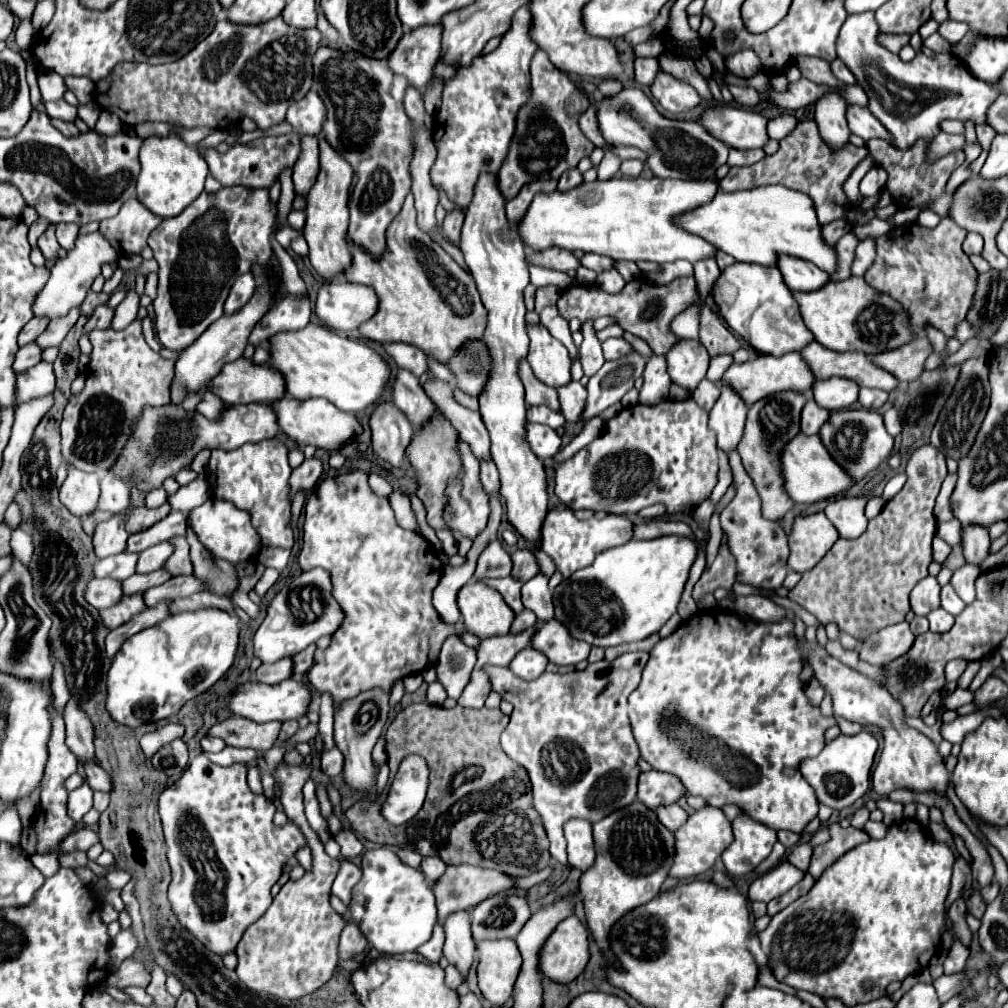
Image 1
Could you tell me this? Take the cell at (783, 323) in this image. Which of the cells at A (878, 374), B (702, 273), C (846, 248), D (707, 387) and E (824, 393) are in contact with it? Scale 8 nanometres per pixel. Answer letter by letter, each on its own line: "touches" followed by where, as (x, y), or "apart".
A: touches (805, 345)
B: touches (713, 283)
C: apart
D: apart
E: apart

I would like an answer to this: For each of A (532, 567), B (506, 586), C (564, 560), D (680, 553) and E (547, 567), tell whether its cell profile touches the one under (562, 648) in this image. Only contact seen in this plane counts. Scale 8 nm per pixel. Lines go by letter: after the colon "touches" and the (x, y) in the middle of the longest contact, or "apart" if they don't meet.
A: apart
B: apart
C: apart
D: touches (568, 632)
E: apart

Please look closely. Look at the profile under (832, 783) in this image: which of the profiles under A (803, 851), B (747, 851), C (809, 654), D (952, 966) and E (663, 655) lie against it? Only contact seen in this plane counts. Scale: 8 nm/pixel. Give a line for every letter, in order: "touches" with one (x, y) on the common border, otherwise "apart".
A: apart
B: apart
C: touches (871, 773)
D: apart
E: touches (805, 779)

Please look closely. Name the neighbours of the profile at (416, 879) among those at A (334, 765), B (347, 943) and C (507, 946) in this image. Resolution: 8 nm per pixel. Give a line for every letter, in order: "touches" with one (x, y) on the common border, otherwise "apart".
A: apart
B: touches (360, 930)
C: apart

